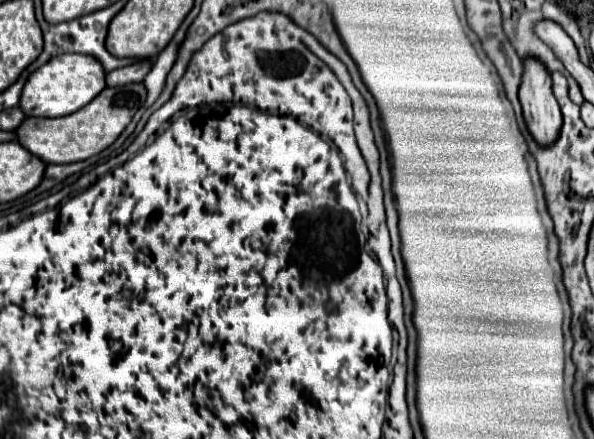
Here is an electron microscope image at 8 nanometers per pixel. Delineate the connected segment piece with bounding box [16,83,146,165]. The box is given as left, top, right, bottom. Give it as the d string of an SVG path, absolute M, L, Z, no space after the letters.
M142 83L124 85L118 89L106 87L86 109L78 113L70 113L70 117L56 117L56 119L24 119L22 125L16 129L16 141L42 159L46 165L50 163L76 163L84 161L92 155L98 155L102 149L112 145L116 137L124 131L130 123L136 109L146 99L146 89Z

